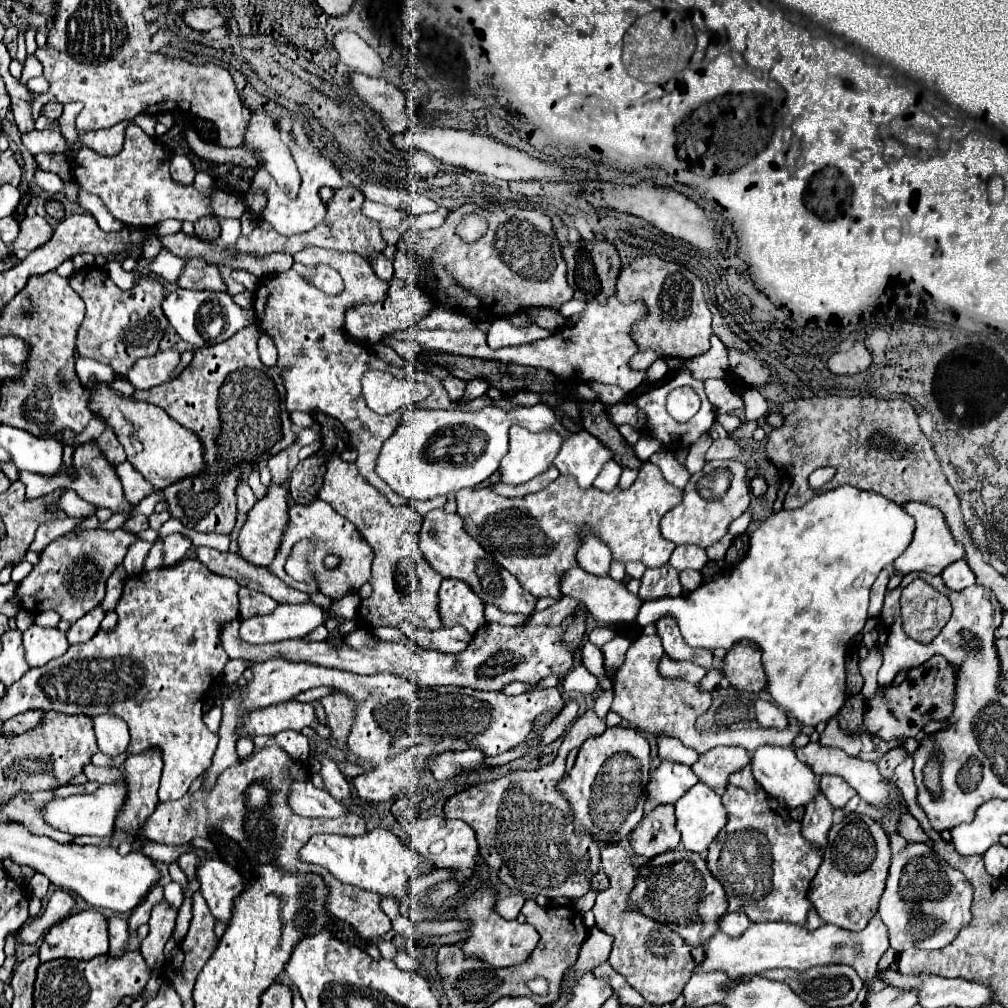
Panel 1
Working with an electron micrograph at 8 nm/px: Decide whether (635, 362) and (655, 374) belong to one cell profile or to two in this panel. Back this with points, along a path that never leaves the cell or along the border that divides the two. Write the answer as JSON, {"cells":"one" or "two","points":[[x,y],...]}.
{"cells":"two","points":[[646,372],[646,369],[650,367],[650,365],[652,365],[652,363],[654,363],[656,359],[660,358]]}

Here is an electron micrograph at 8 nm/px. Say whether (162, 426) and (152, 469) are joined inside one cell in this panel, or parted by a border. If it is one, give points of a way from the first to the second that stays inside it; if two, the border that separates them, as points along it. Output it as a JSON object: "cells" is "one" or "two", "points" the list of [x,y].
{"cells":"one","points":[[162,448]]}

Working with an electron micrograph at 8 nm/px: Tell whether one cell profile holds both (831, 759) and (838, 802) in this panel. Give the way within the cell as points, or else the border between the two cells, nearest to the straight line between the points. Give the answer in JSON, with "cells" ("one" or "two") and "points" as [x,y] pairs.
{"cells":"two","points":[[820,777],[822,775],[827,774],[839,775],[857,791],[857,796]]}

